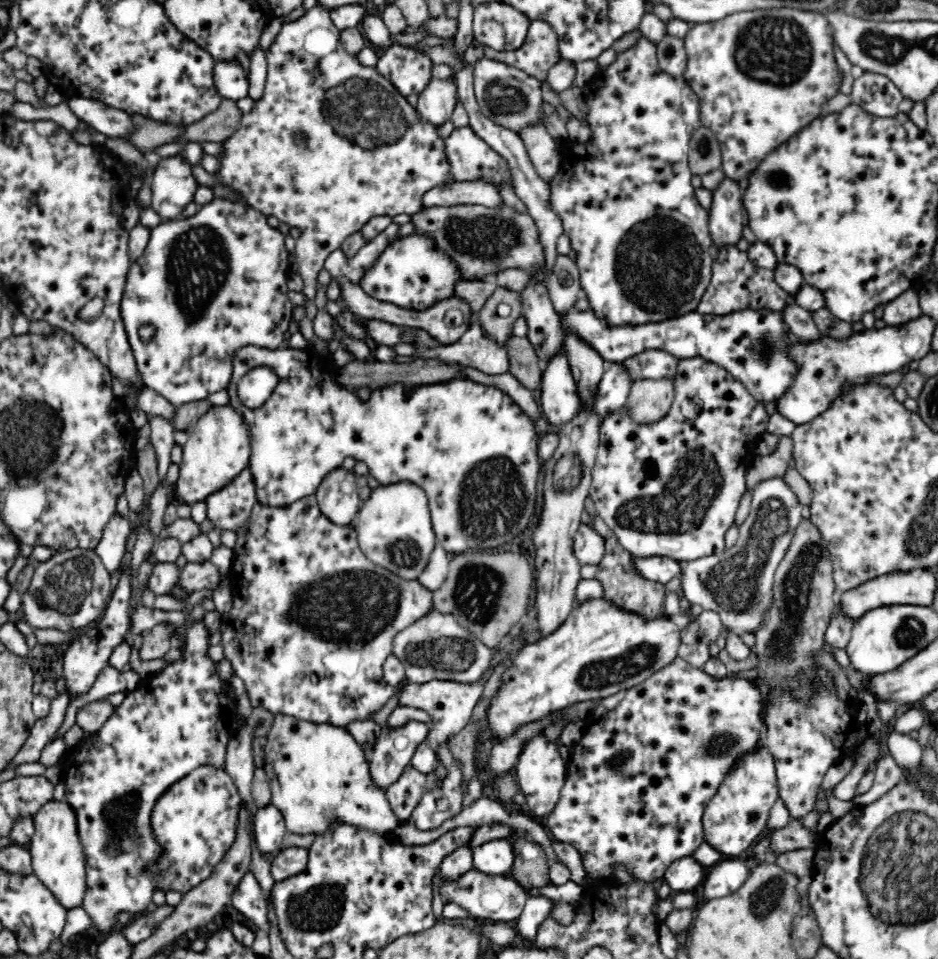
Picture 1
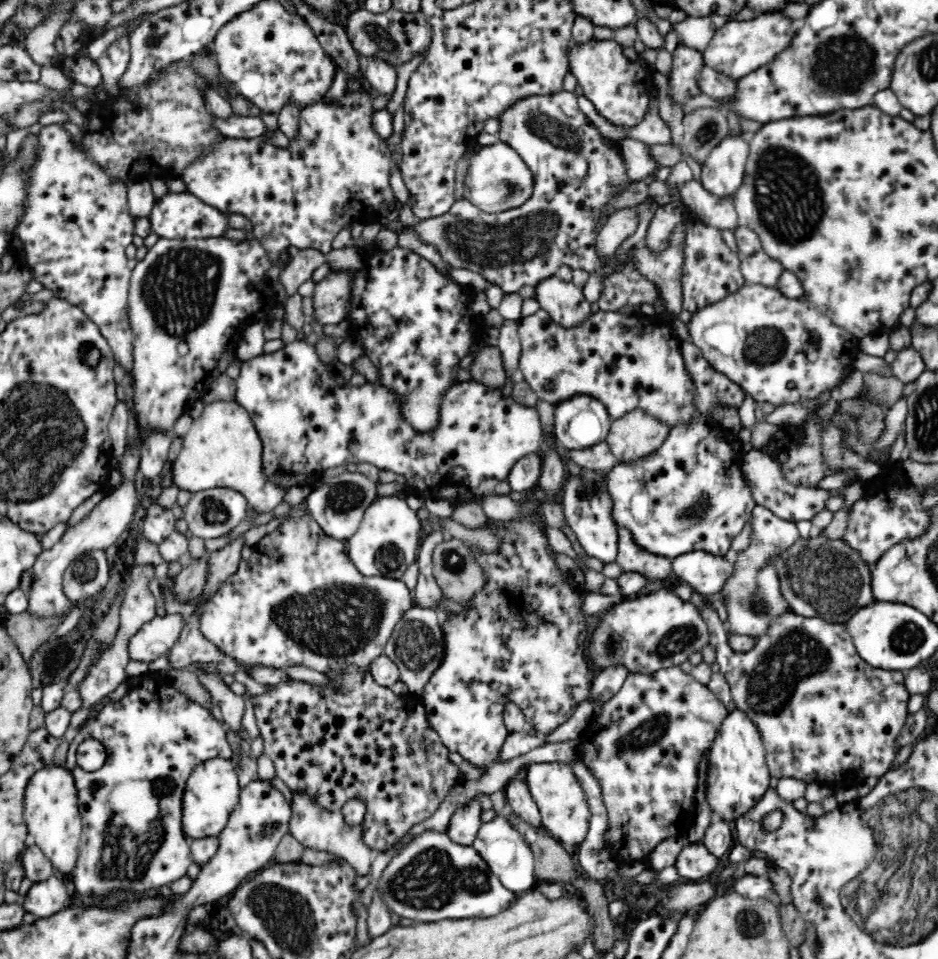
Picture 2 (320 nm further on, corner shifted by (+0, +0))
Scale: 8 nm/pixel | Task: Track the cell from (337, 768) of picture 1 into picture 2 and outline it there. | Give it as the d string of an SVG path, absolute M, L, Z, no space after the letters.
M300 793L293 794L294 802L291 802L292 818L289 822L289 832L302 844L304 849L316 849L330 851L342 858L359 877L370 875L372 861L377 856L374 849L366 847L362 841L362 825L348 827L340 812L327 812L317 806L313 800Z

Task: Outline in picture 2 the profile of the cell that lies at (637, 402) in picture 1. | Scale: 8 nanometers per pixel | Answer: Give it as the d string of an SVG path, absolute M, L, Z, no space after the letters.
M636 409L612 421L605 441L618 463L631 463L655 453L669 432L666 421Z

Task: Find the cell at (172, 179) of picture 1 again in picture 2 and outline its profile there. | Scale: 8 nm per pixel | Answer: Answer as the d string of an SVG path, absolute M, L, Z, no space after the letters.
M168 193L155 201L150 216L151 230L168 240L174 239L209 239L225 237L231 228L226 212L207 205L192 193Z

